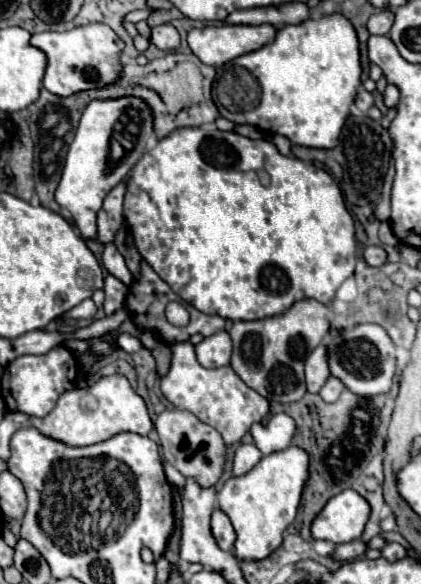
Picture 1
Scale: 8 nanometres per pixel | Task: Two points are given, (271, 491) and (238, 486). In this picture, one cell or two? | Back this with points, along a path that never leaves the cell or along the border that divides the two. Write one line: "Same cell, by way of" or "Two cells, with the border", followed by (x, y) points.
Same cell, by way of (254, 488)

